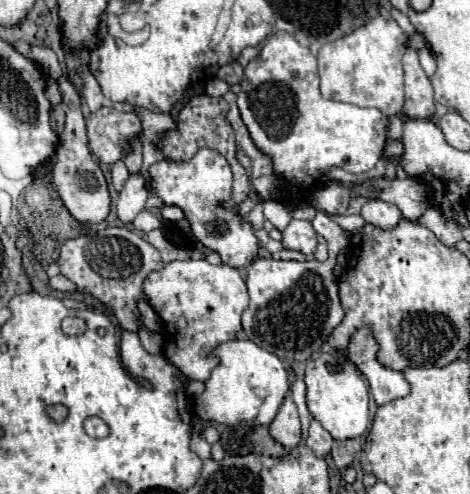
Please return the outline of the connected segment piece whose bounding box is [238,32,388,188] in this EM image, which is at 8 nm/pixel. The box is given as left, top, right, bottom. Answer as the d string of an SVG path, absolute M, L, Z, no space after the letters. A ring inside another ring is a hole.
M274 32L262 46L260 54L244 68L244 80L240 82L238 108L242 120L250 132L256 148L272 160L274 174L298 188L314 186L330 168L338 166L352 174L362 174L374 168L380 160L386 144L388 118L376 108L358 108L354 104L340 104L326 100L318 88L318 60L316 56L300 46L292 34Z

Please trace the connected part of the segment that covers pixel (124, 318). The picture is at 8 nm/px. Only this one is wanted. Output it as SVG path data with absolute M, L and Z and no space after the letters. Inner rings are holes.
M114 226L64 242L60 248L58 266L60 274L78 286L78 292L90 294L108 306L124 330L138 332L144 326L142 314L138 310L138 302L146 300L142 284L148 274L162 268L164 262L160 258L160 252L140 234L132 232L126 226Z

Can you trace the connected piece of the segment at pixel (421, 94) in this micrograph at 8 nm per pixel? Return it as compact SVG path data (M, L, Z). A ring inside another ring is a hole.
M408 48L402 58L402 64L404 64L404 84L406 84L406 104L402 112L404 116L410 118L428 118L434 112L432 84L418 62L418 52Z

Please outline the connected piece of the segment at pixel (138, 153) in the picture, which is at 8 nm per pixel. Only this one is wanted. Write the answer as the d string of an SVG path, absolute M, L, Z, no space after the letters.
M140 140L134 142L134 150L124 158L124 164L126 164L130 174L140 174L140 168L142 168L142 144L140 144Z

